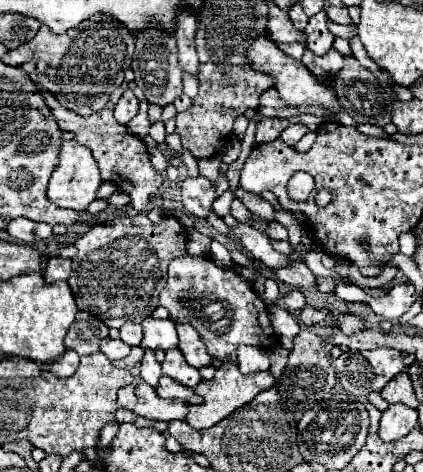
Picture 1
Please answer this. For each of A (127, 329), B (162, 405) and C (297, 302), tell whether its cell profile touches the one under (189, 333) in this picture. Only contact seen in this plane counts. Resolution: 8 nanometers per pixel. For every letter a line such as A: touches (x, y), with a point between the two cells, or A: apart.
A: apart
B: apart
C: apart

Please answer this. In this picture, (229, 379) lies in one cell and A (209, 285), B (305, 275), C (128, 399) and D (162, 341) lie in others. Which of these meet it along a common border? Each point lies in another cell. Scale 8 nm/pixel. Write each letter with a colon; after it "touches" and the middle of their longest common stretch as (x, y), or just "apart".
A: touches (230, 362)
B: apart
C: apart
D: apart

